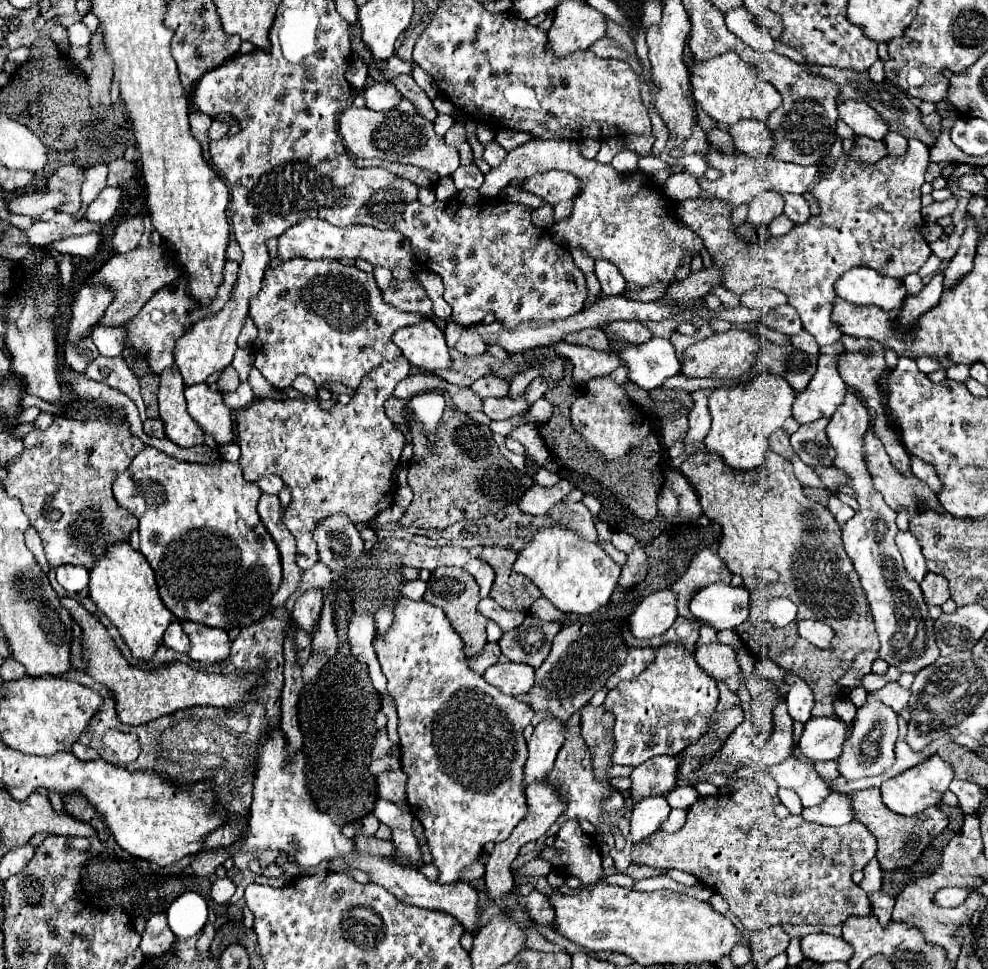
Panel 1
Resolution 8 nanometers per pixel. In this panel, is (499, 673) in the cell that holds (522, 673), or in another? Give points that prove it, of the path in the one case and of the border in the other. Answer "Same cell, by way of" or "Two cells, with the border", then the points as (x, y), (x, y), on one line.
Same cell, by way of (511, 669)

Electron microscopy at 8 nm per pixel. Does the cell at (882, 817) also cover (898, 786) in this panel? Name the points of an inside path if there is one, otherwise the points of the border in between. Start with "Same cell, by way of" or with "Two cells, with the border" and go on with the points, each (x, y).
Two cells, with the border (880, 789), (882, 802), (892, 812), (902, 816), (915, 816), (924, 812), (925, 809), (940, 806)

